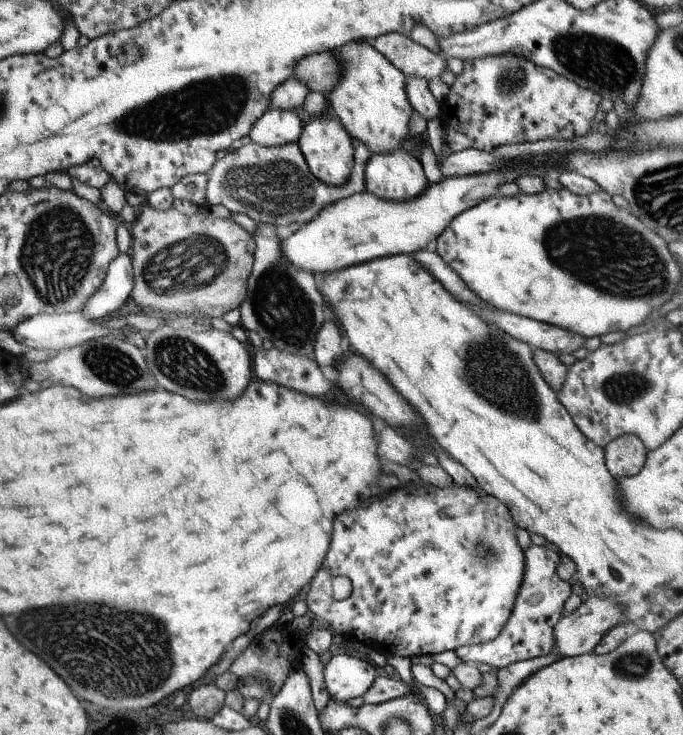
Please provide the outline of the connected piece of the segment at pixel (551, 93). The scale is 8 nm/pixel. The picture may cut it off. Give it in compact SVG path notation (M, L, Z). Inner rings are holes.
M515 54L473 58L463 62L463 70L455 76L453 84L448 86L449 93L440 104L439 119L445 131L445 152L457 153L465 149L491 152L497 146L505 144L535 142L539 140L572 140L582 137L591 128L595 120L597 106L602 100L586 88L577 86L575 82L563 78L552 69L535 66Z

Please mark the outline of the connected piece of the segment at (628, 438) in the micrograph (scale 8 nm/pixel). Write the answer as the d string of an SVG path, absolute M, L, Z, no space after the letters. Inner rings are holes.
M633 434L619 436L604 448L605 468L613 478L635 476L645 463L646 448Z

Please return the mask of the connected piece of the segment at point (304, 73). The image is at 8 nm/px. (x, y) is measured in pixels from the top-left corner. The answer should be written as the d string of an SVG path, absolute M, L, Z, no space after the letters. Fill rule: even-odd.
M326 51L301 58L293 68L292 78L305 84L309 91L327 96L339 80L339 62L335 52Z

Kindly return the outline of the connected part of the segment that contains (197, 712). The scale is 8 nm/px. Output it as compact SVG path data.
M200 684L186 698L189 714L196 718L211 719L224 707L225 693L215 684Z

